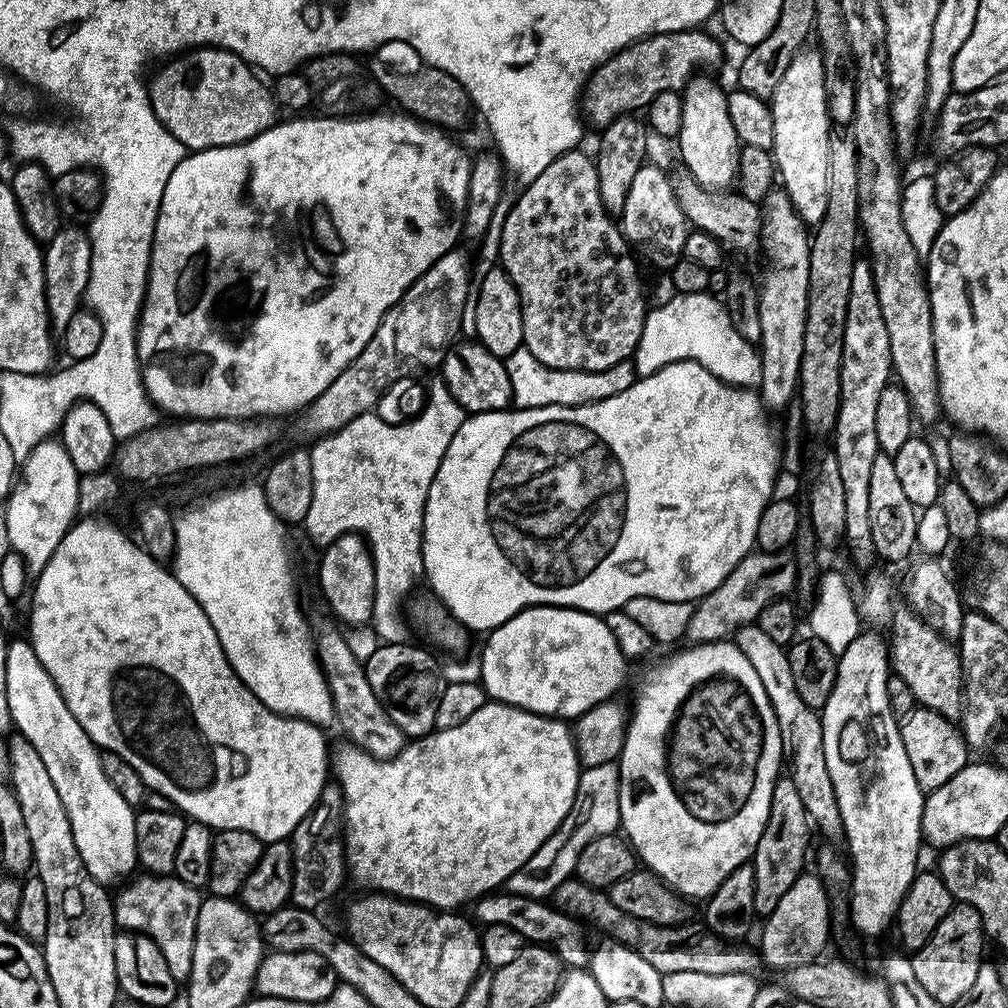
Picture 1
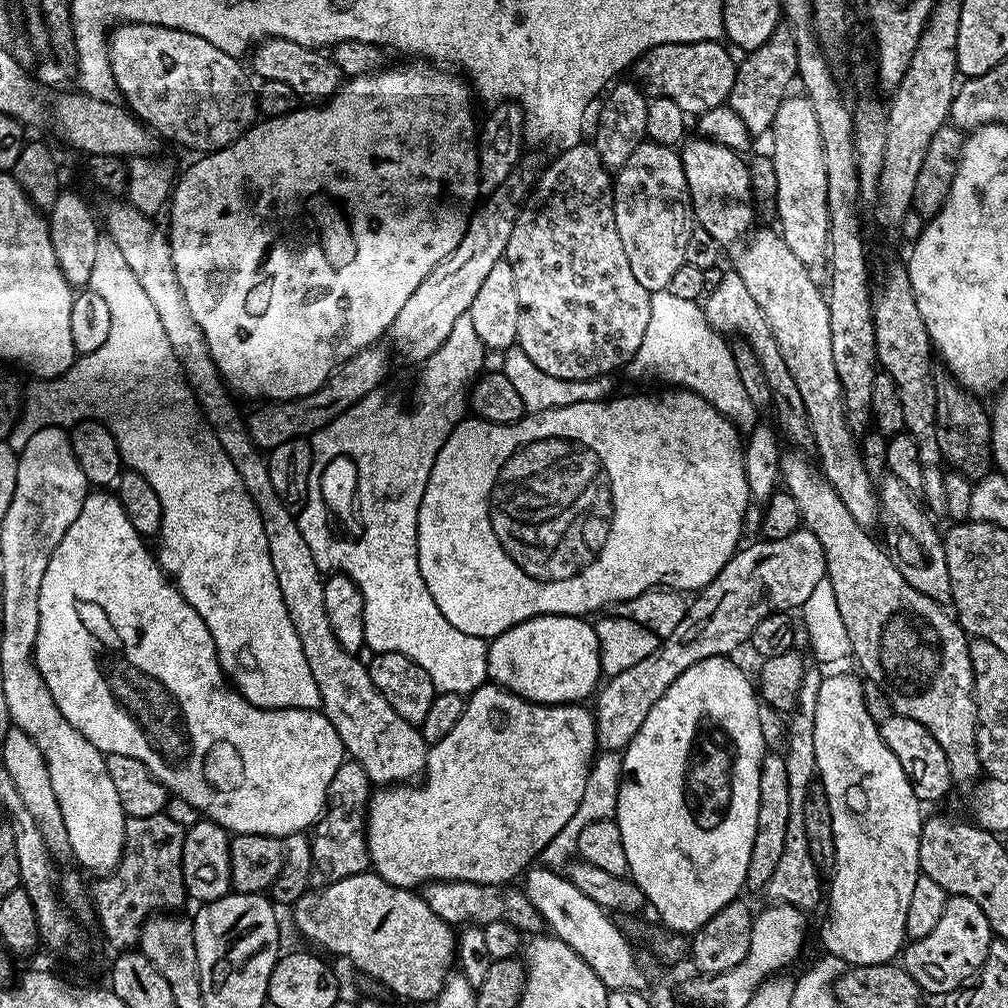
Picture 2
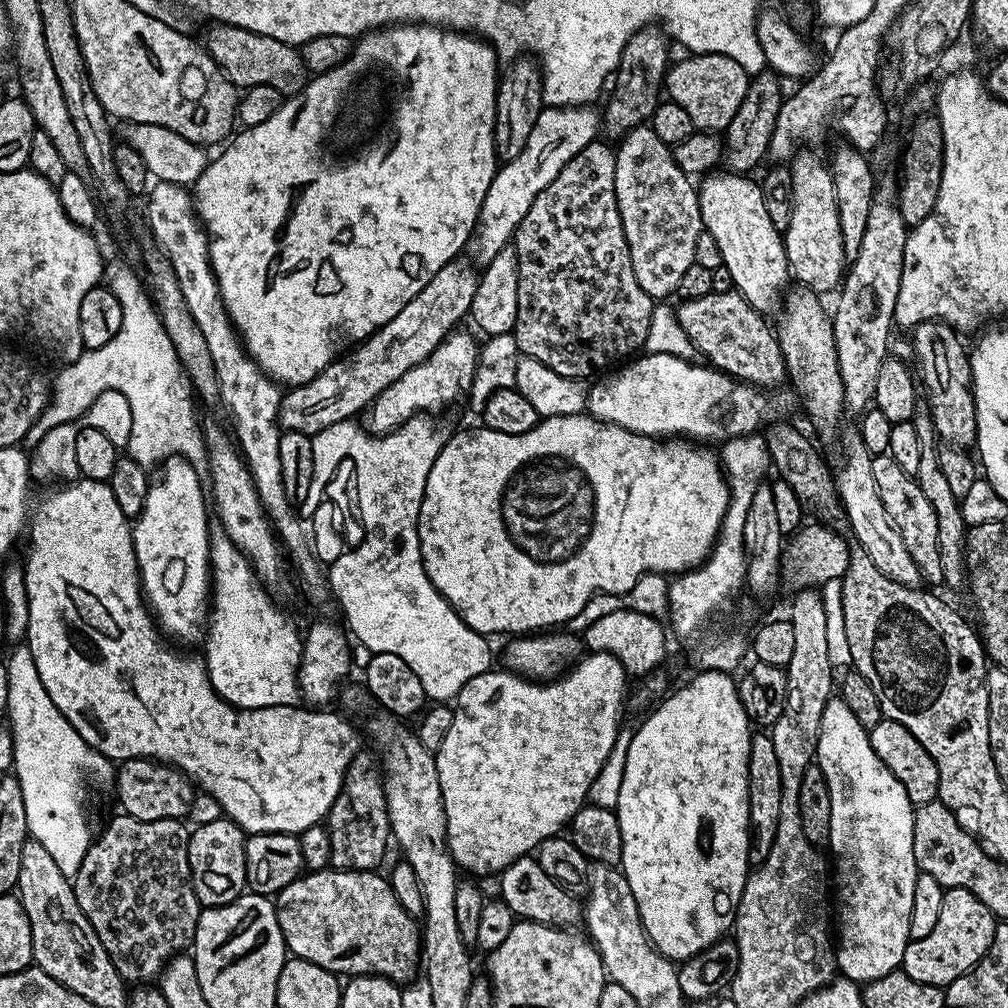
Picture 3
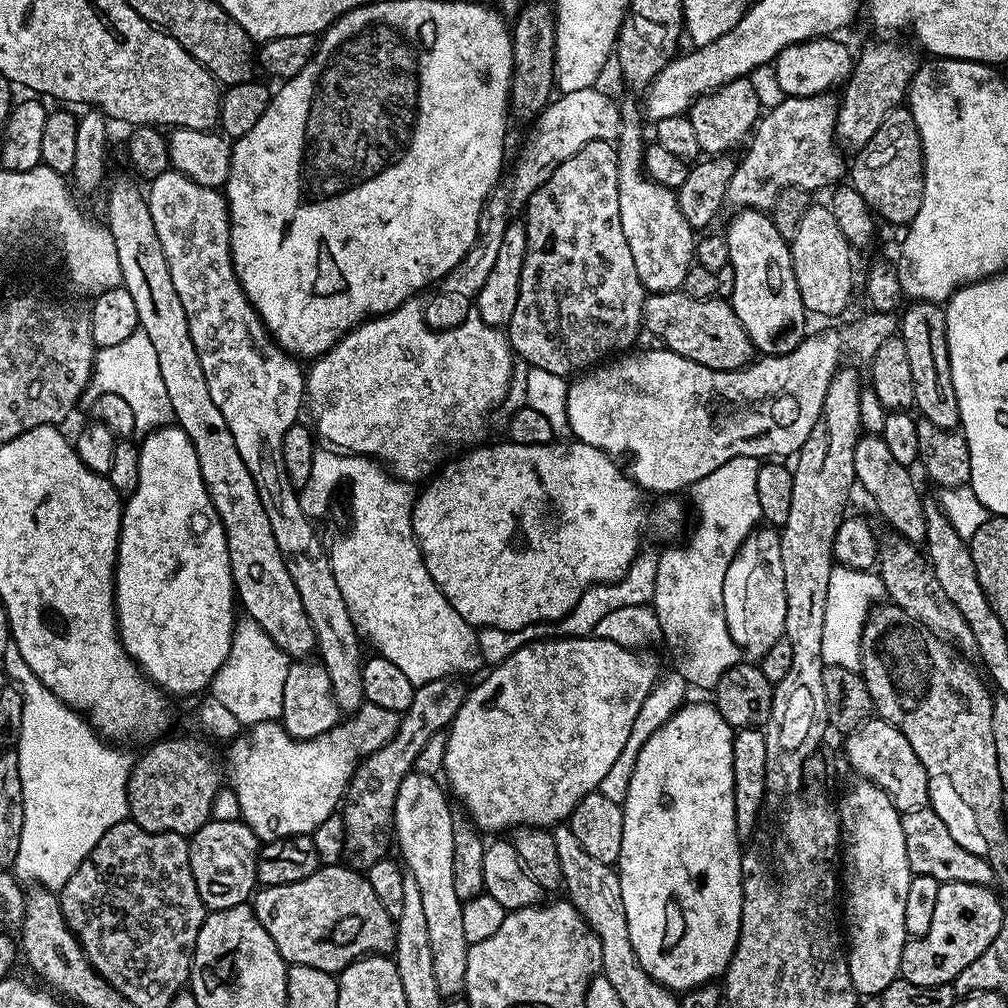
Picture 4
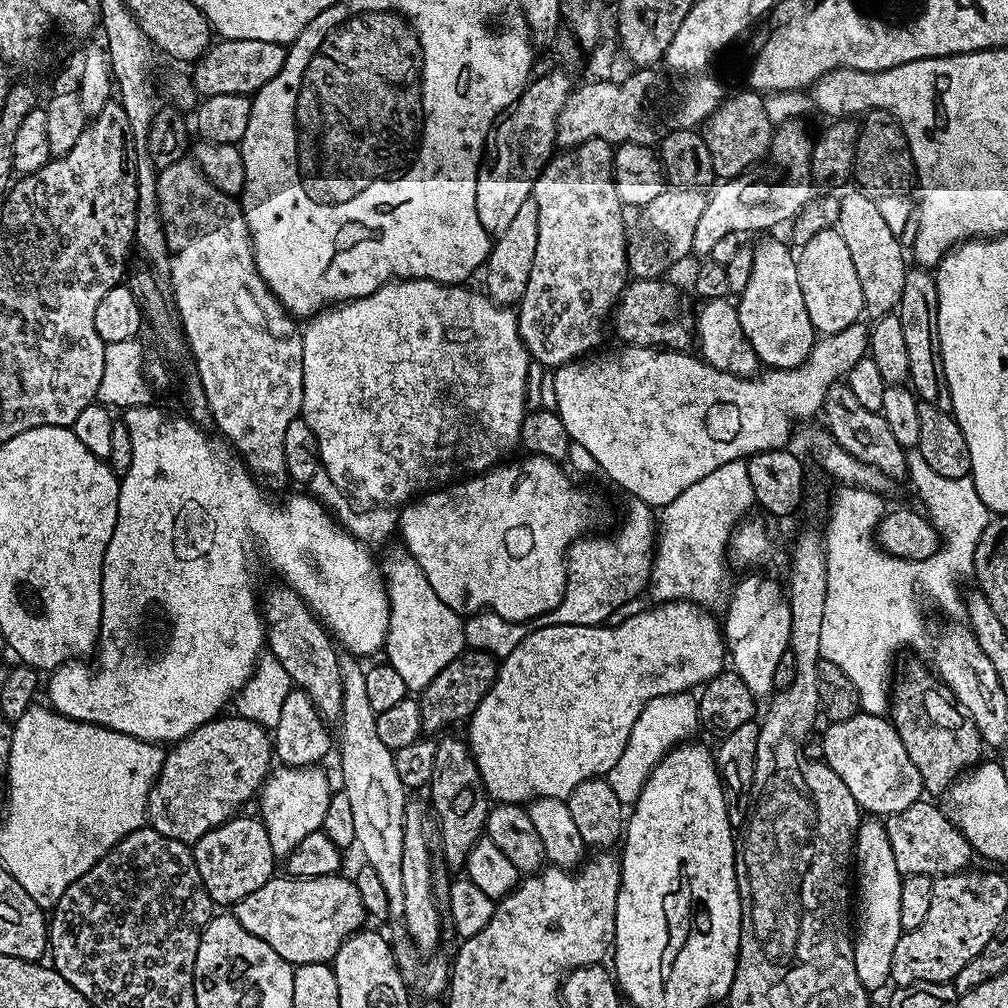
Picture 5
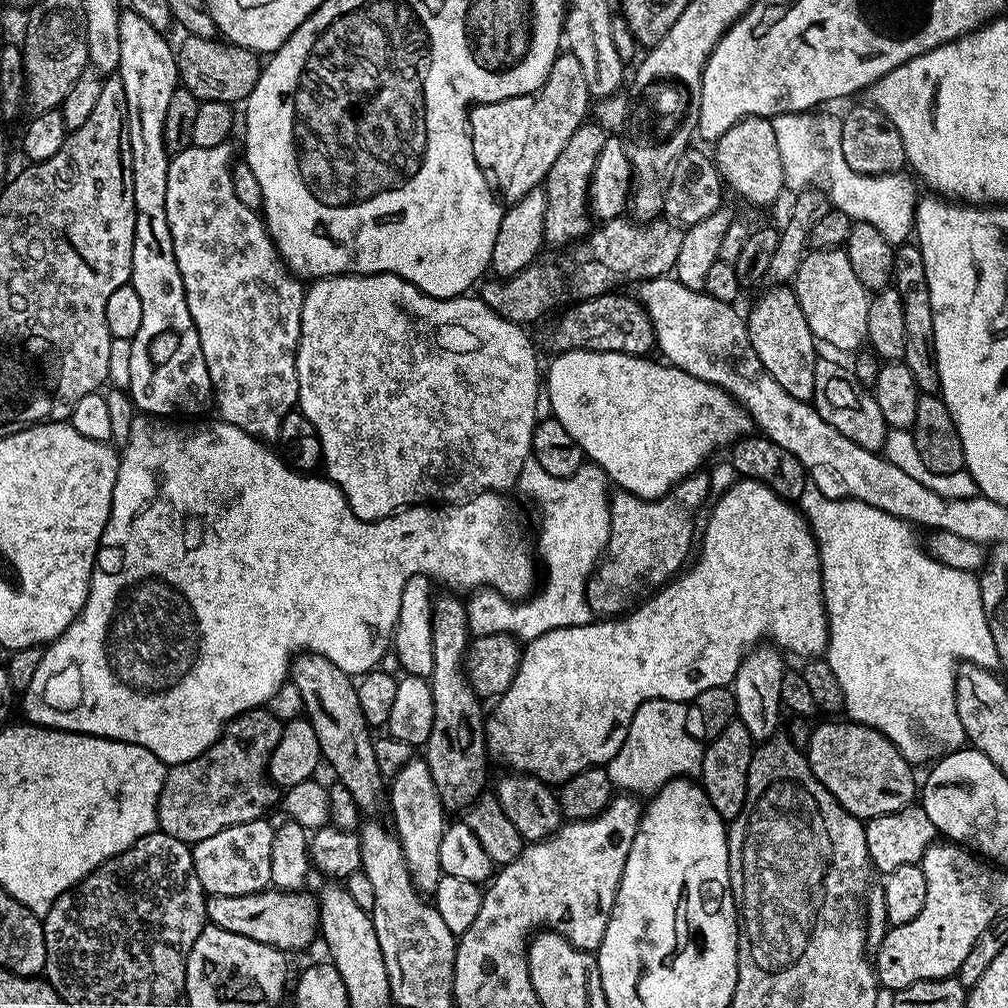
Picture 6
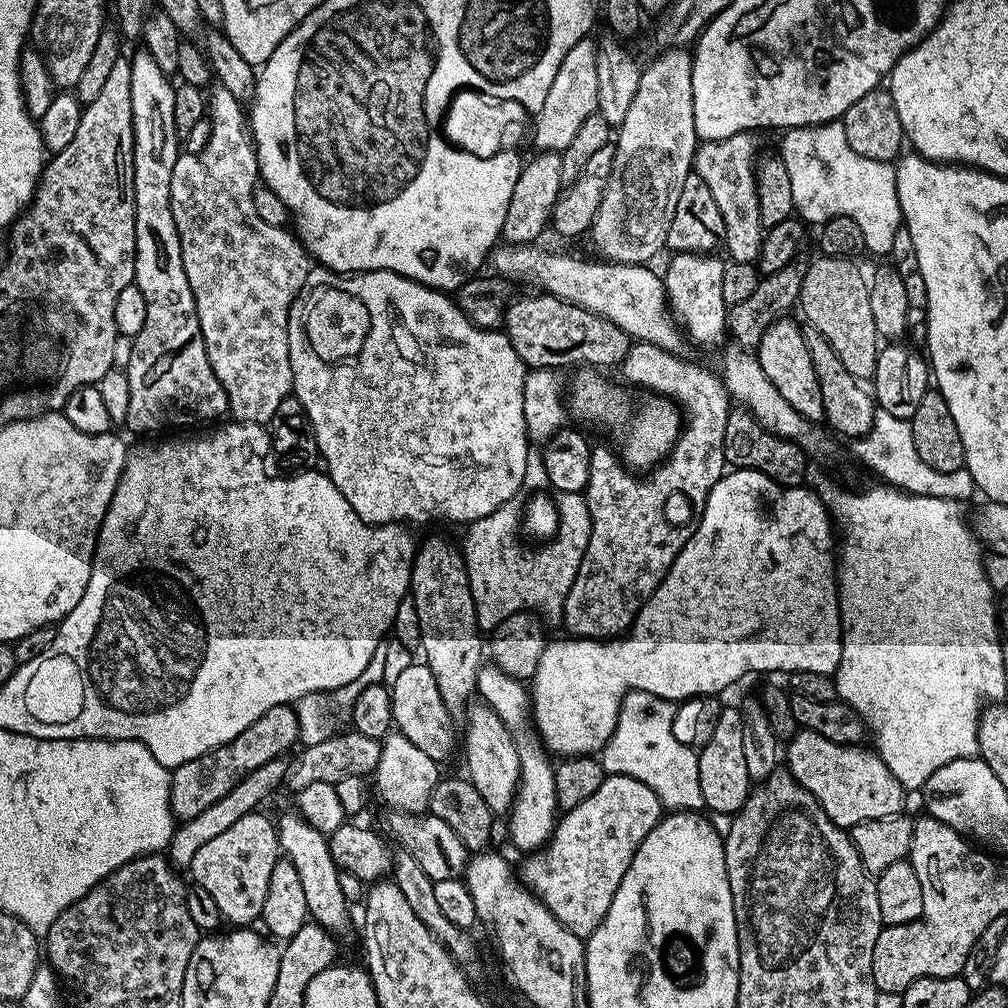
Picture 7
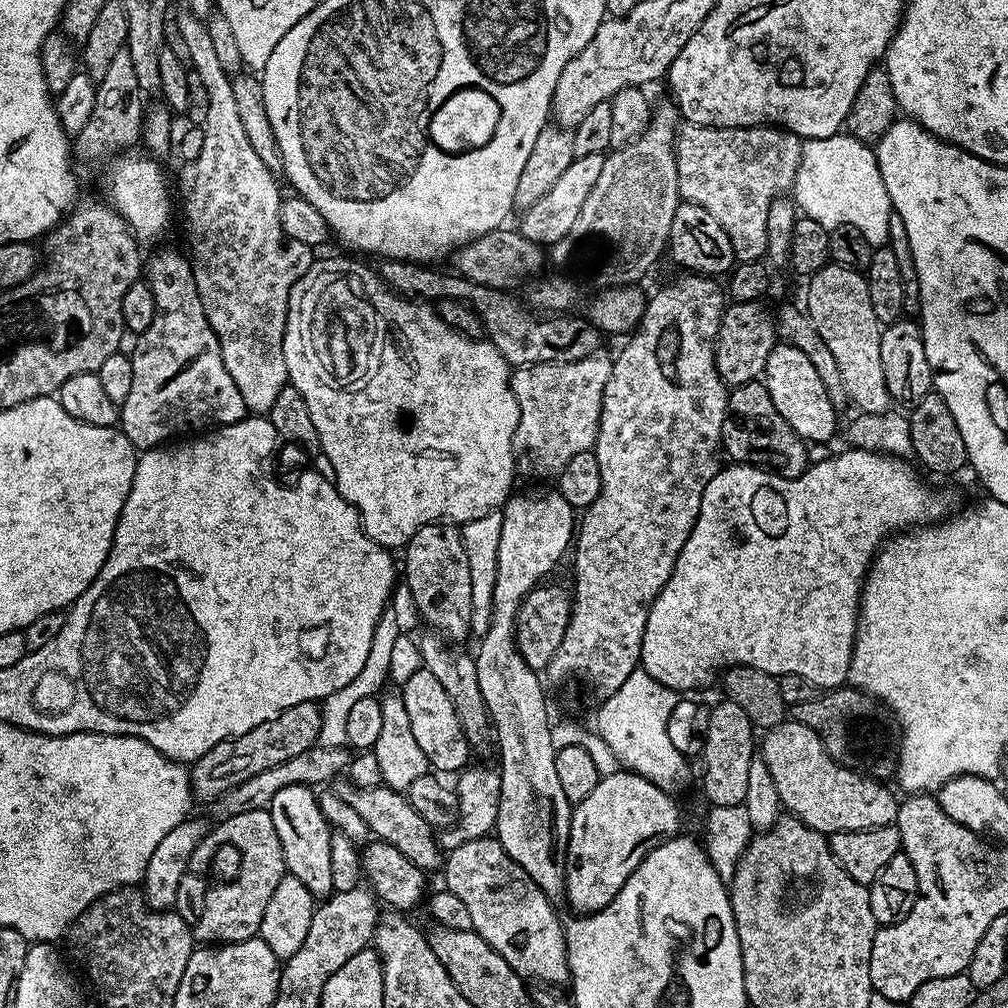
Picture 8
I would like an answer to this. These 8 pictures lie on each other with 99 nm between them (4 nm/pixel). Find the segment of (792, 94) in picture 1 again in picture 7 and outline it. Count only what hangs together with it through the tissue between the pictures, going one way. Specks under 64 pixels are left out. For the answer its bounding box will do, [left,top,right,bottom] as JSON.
[798,255,878,381]

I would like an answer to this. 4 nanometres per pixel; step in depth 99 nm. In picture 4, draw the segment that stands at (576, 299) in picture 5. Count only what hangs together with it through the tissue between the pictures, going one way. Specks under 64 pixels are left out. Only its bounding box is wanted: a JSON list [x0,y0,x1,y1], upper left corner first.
[506,140,646,378]

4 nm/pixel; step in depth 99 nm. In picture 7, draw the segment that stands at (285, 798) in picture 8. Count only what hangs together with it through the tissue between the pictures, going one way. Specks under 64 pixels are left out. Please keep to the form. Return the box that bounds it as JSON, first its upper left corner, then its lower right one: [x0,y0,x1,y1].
[278,810,348,934]

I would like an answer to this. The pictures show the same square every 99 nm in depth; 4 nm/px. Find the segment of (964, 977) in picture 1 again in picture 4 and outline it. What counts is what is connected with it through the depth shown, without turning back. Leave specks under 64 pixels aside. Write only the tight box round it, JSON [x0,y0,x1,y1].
[899,880,1006,986]

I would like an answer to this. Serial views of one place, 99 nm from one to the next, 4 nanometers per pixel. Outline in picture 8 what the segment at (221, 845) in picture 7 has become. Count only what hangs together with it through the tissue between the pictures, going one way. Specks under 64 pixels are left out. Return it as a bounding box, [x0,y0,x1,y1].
[191,808,286,944]

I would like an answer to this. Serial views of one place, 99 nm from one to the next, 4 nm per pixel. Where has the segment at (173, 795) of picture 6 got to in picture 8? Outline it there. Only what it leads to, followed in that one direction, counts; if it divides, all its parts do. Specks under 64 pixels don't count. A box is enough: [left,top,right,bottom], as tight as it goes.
[191,700,321,801]

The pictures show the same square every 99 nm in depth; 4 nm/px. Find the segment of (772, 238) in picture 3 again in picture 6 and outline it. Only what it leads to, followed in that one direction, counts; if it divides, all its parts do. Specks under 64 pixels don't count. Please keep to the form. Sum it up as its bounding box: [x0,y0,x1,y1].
[746,286,818,401]

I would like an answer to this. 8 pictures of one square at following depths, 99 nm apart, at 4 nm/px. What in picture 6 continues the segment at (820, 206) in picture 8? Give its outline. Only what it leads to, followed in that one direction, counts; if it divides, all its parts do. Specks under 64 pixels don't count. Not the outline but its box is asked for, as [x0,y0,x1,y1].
[771,110,917,246]

